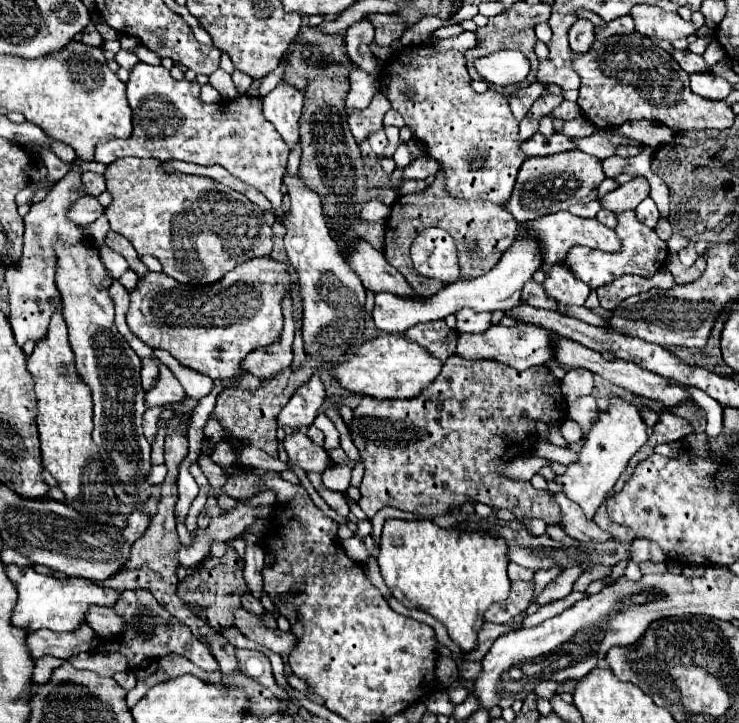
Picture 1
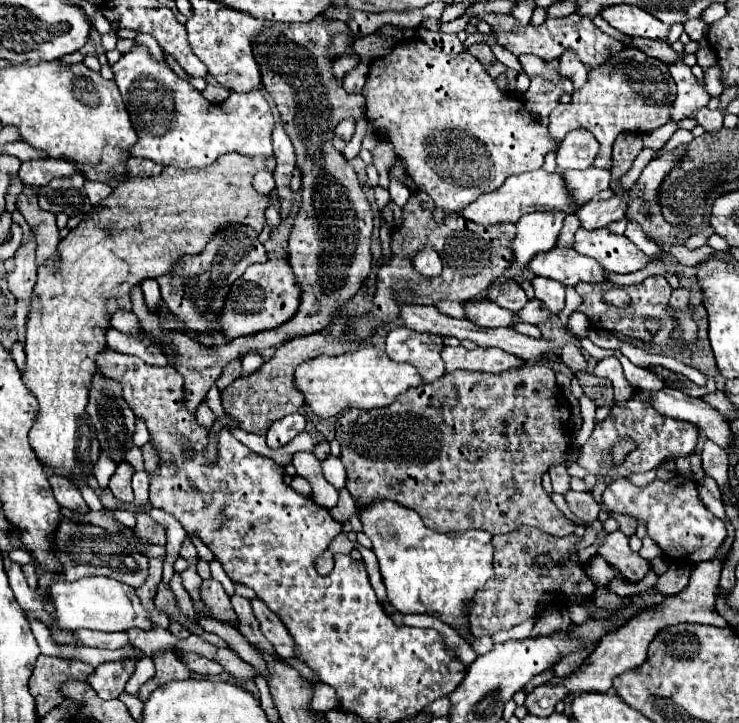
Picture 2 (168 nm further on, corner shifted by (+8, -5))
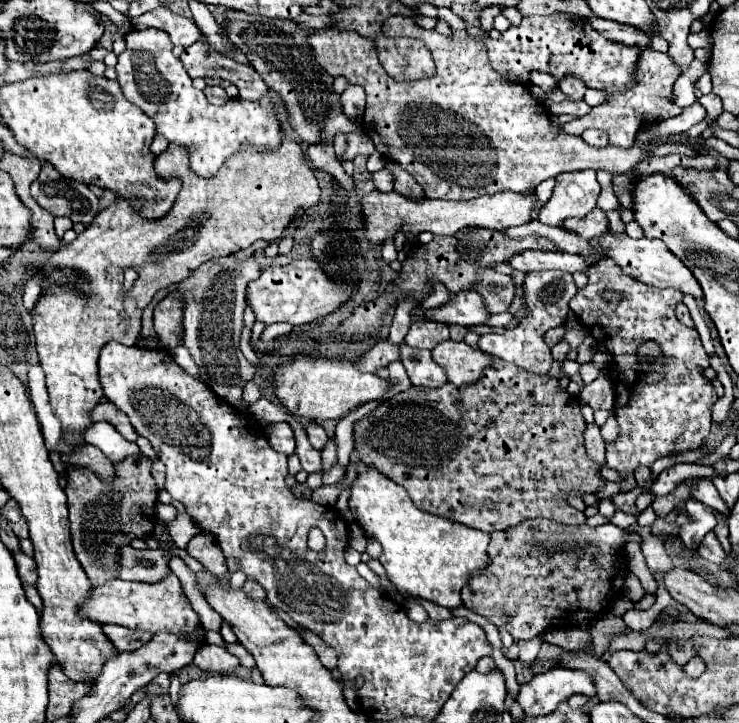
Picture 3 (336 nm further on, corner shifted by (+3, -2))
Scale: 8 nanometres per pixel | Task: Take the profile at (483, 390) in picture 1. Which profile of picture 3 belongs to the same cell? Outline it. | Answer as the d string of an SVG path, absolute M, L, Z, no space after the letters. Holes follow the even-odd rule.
M496 359L494 367L484 369L484 381L478 379L476 383L470 383L466 387L456 387L452 383L446 383L442 387L416 387L416 385L412 385L410 389L380 403L372 413L368 413L366 417L362 417L360 421L354 423L354 449L360 455L360 463L364 463L366 467L374 467L374 469L382 471L382 475L386 475L394 483L402 485L408 491L414 505L420 507L422 511L432 513L432 515L440 515L444 519L454 519L466 527L474 527L474 529L492 533L492 531L504 531L504 529L514 527L526 519L536 519L536 517L546 517L546 519L552 519L552 521L564 523L564 525L586 523L586 515L582 511L576 511L574 507L570 507L564 499L566 495L580 497L582 493L596 493L604 485L604 479L598 475L600 467L586 457L584 437L582 437L584 429L586 429L586 423L582 419L580 405L566 389L560 389L560 383L556 377L534 375L530 371L516 367L516 365L504 363L502 359Z

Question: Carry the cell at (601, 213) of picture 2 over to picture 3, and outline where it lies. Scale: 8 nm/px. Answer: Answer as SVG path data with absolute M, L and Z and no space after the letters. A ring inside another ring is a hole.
M592 209L586 217L582 219L568 219L568 223L564 223L566 229L582 235L584 239L592 239L592 237L598 237L602 235L604 231L610 229L608 225L608 217L606 217L606 211L602 209Z

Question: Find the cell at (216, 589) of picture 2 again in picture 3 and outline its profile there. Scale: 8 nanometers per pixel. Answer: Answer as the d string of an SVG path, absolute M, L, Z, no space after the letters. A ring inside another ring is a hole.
M198 533L194 539L190 539L186 551L194 559L198 559L206 571L214 573L216 577L228 577L226 559L224 559L220 547L216 547L216 541L212 539L212 535Z

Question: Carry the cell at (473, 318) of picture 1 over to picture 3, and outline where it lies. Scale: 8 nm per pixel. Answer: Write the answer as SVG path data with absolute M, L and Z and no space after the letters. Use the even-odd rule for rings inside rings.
M434 283L434 289L432 289L430 297L424 299L420 307L422 307L424 311L430 311L430 309L444 307L448 301L450 301L450 291L448 291L446 287L440 287L440 283Z

